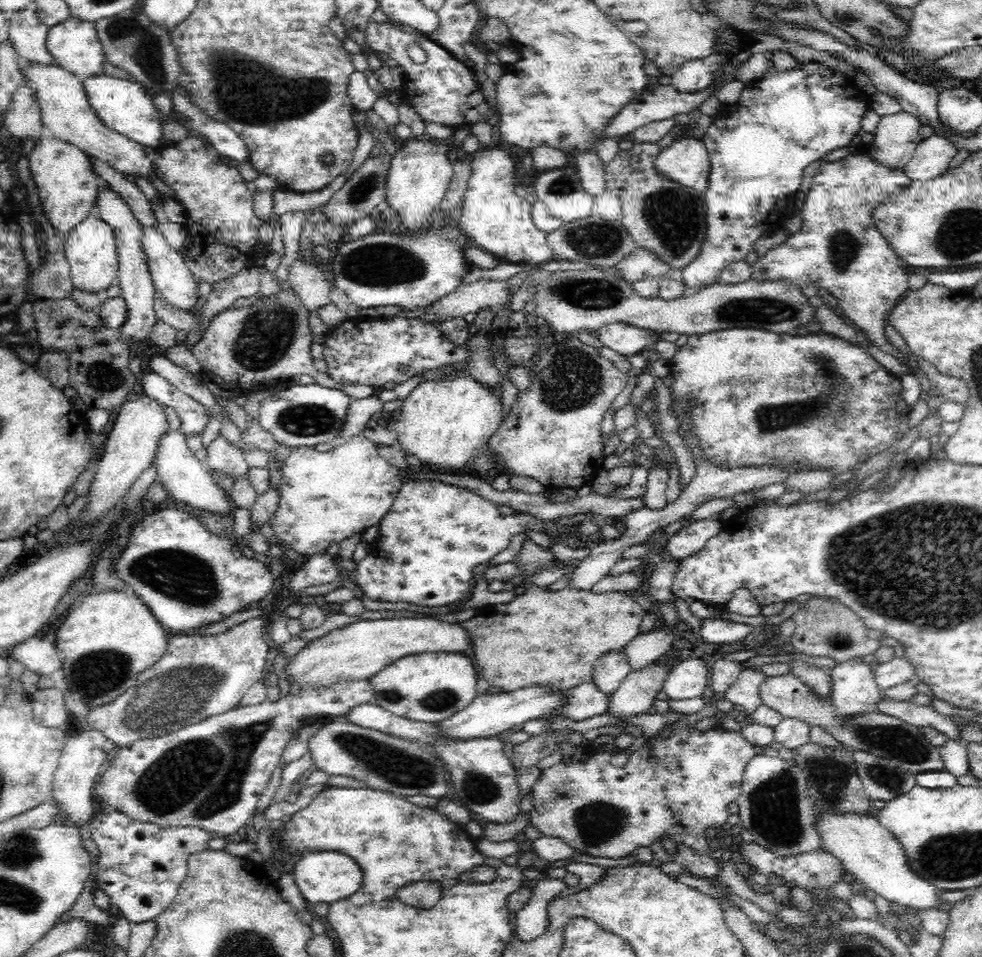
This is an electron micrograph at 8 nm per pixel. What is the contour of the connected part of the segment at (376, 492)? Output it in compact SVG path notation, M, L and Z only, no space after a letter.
M362 434L324 452L310 447L297 447L283 464L279 507L268 524L279 540L276 544L285 542L294 552L310 557L325 552L332 542L340 543L352 534L378 525L392 506L402 483L399 468L380 456L377 445Z

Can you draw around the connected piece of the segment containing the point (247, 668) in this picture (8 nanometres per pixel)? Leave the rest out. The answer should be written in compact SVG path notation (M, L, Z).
M263 617L246 620L238 626L230 628L217 636L176 635L167 638L166 652L150 667L137 676L136 686L117 696L112 702L95 707L88 707L87 726L99 730L116 744L116 748L126 746L135 740L153 739L164 736L188 726L196 724L215 714L228 712L237 706L244 694L263 678L262 672L266 666L269 653L268 644L264 640Z

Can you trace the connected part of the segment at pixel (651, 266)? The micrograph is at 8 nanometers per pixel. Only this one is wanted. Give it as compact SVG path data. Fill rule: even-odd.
M639 247L616 263L613 268L617 268L622 273L623 280L630 285L646 277L660 278L664 273L675 275L674 268L662 262L653 252Z

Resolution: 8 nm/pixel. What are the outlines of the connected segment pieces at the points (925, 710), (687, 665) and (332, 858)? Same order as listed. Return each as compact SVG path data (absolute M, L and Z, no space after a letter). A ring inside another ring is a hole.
M881 692L881 702L879 703L878 713L886 714L888 716L895 716L912 726L920 728L934 728L938 732L944 733L946 738L960 743L966 743L961 740L959 735L959 728L957 727L952 717L942 715L934 708L929 706L920 706L914 704L912 701L891 702L883 692Z
M698 658L686 659L672 667L664 679L663 691L672 700L690 700L703 696L709 686L711 670Z
M338 851L306 852L293 868L294 882L309 906L339 902L360 890L363 872L356 861Z

